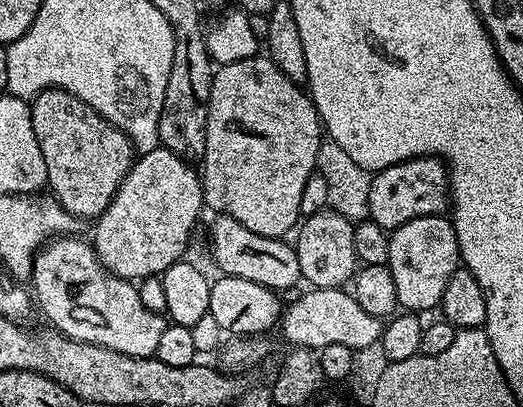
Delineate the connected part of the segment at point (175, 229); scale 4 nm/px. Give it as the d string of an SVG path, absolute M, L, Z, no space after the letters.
M166 148L155 149L149 153L141 153L133 160L126 179L118 187L110 207L95 218L96 230L90 234L93 249L98 259L114 275L133 283L139 283L145 277L160 277L175 261L181 260L188 249L188 240L196 229L196 220L200 217L200 209L205 208L204 182L201 174L196 173L191 164L184 158L174 155L174 151Z

